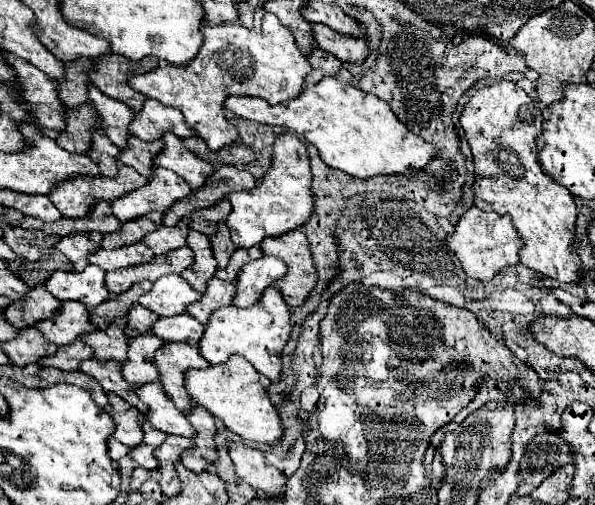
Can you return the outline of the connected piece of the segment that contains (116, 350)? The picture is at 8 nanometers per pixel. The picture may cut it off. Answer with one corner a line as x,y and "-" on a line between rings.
119,317
119,321
113,321
109,329
87,333
81,337
83,343
87,343
95,351
95,359
99,361
127,361
127,335
125,335
127,319

